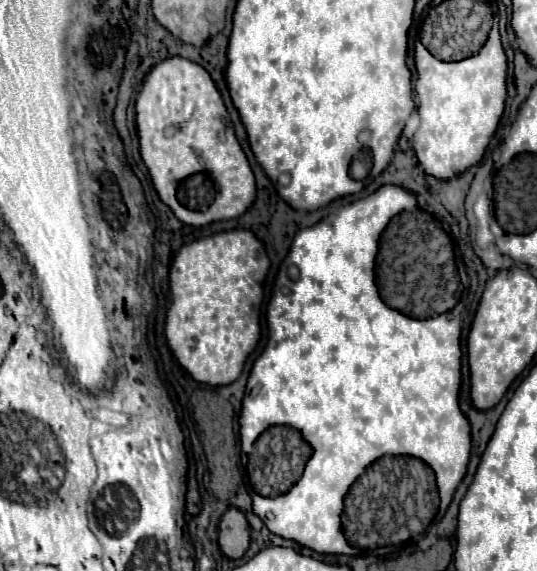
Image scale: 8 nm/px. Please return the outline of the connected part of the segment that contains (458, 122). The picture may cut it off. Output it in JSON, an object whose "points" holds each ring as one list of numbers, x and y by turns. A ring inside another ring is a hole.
{"points":[[497,20,481,52,461,62,437,60,416,40,415,68,415,94,419,100,417,114,421,126,413,134,411,146,425,174,439,180,451,180,483,158,505,108,507,58,501,46]]}

